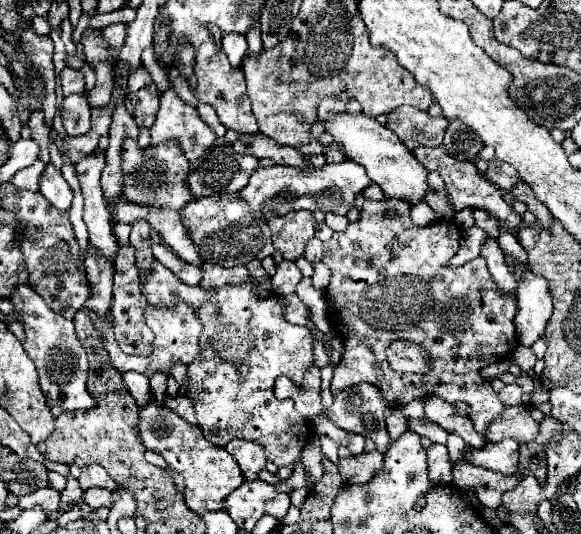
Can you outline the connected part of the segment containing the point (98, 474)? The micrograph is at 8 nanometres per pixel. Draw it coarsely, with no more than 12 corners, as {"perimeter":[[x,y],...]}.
{"perimeter":[[88,465],[78,477],[80,487],[118,489],[118,483],[106,475],[104,467]]}

